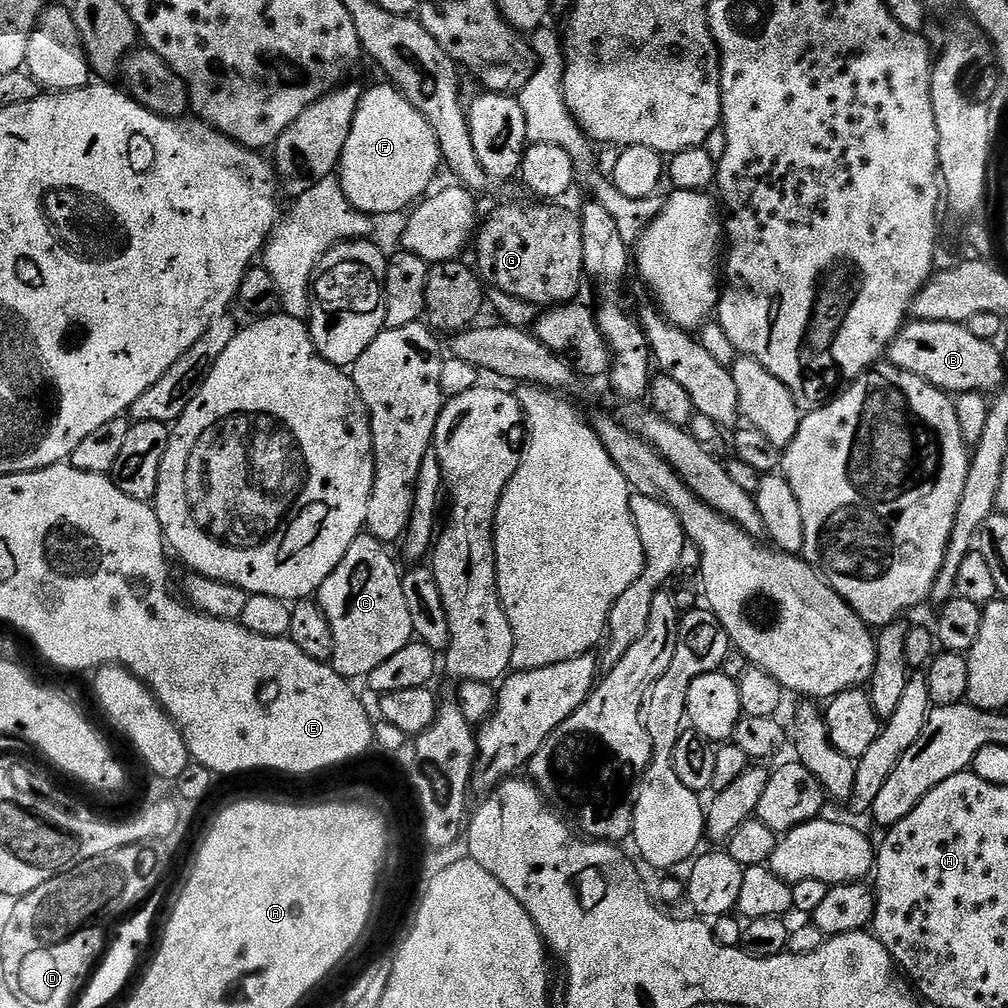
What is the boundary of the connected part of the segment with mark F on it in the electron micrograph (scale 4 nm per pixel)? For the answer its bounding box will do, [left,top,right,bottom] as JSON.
[338,82,442,218]

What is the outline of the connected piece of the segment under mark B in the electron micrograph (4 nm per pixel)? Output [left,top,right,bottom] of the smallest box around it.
[886,319,1005,394]

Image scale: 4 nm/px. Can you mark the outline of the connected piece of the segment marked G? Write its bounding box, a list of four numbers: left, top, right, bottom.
[474,202,586,306]

